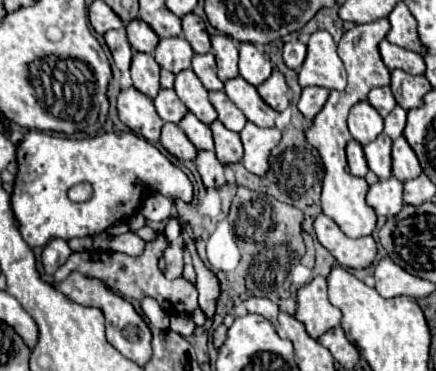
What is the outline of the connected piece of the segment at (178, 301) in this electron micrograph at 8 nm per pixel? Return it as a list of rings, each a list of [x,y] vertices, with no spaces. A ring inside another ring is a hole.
[[[158,234],[158,240],[148,242],[144,252],[140,256],[126,256],[120,252],[108,252],[104,254],[104,260],[96,260],[94,252],[74,252],[64,266],[60,266],[54,272],[54,280],[62,282],[72,272],[80,272],[88,278],[98,278],[102,284],[106,284],[112,292],[130,298],[130,300],[142,300],[144,296],[152,296],[166,314],[192,314],[198,308],[198,292],[196,286],[188,280],[168,280],[162,270],[158,268],[158,258],[162,256],[166,248],[164,234]]]

